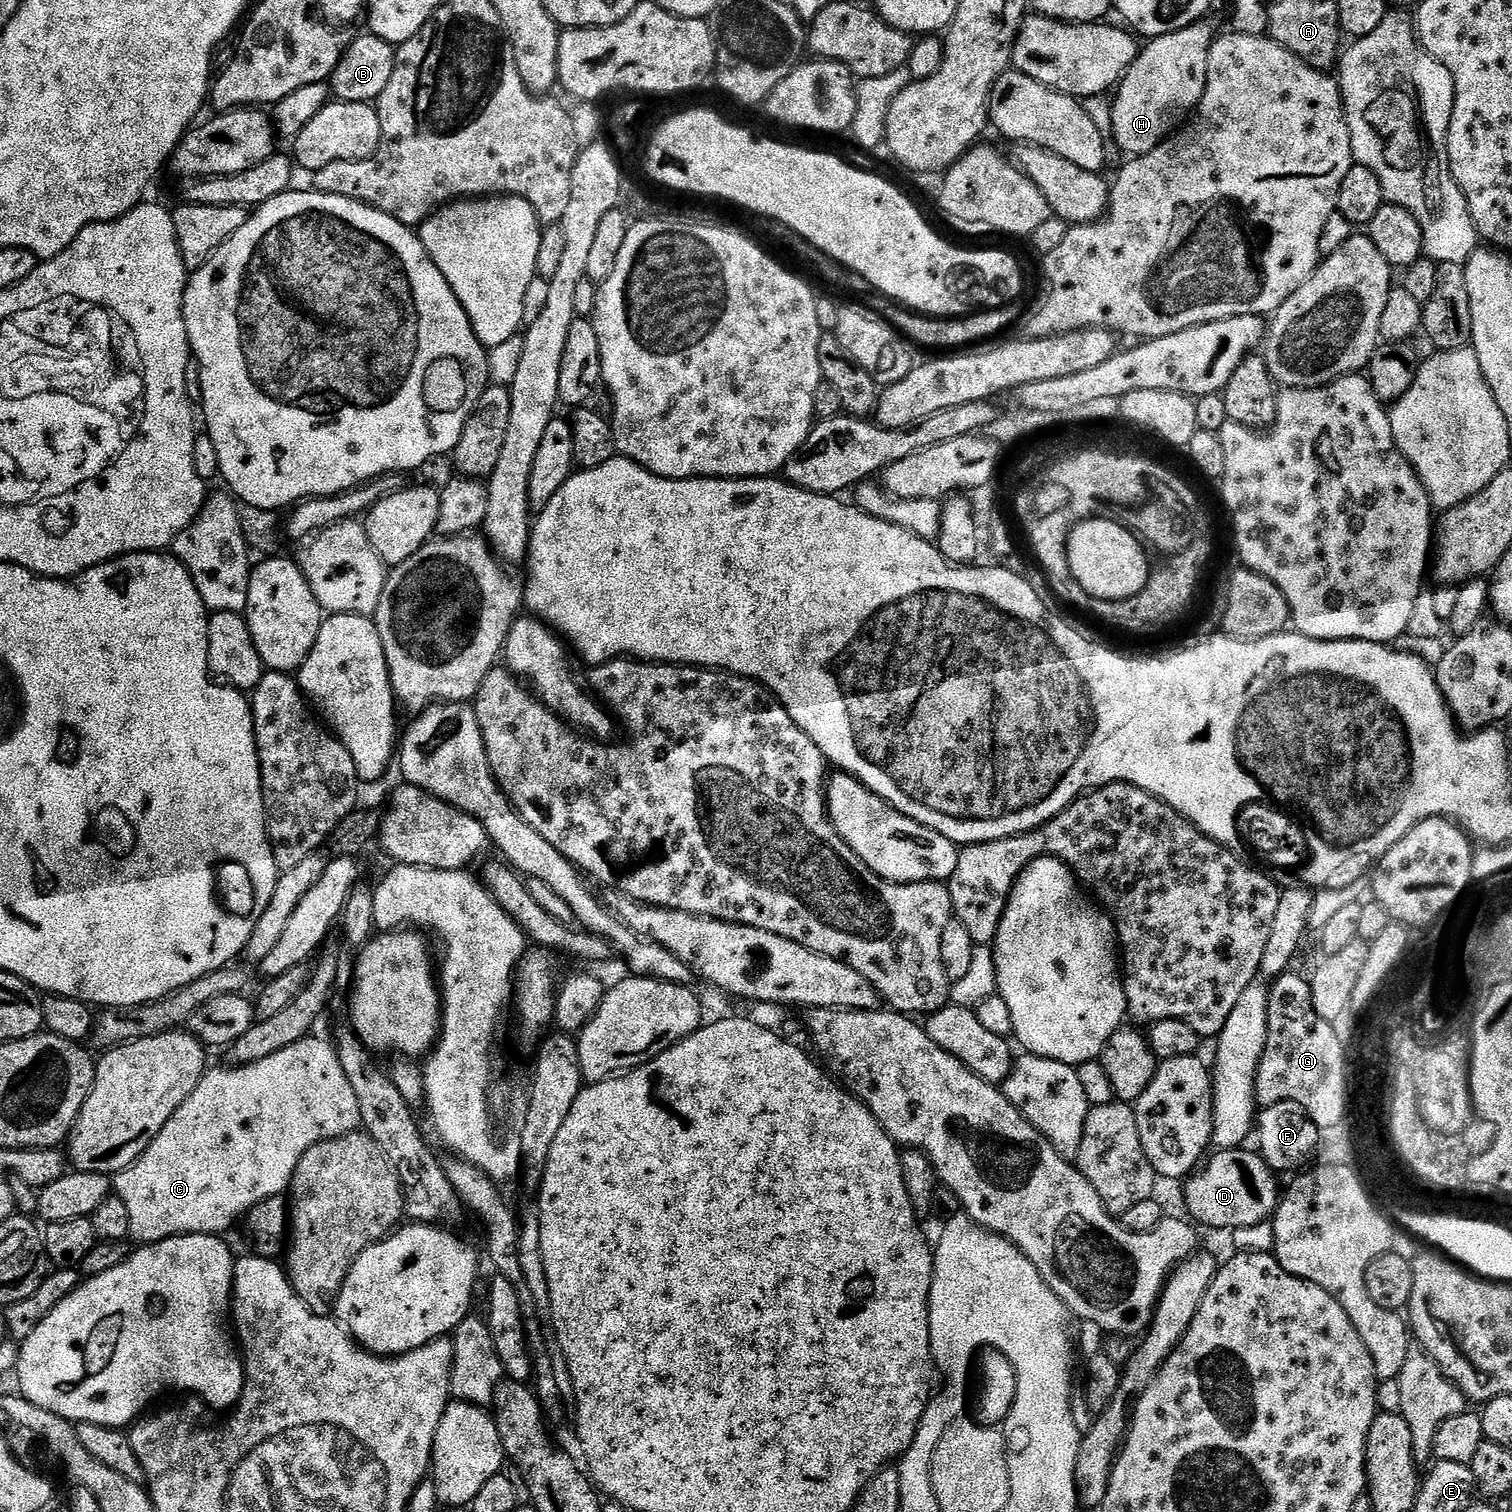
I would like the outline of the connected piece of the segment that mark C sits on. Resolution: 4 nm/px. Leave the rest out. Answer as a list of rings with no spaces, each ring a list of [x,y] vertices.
[[[305,1038],[294,1042],[294,1046],[286,1046],[286,1050],[278,1050],[278,1054],[270,1054],[270,1058],[262,1058],[253,1064],[239,1066],[213,1067],[205,1071],[204,1077],[198,1082],[198,1086],[182,1102],[182,1106],[173,1114],[166,1126],[150,1142],[148,1149],[134,1161],[126,1170],[115,1173],[114,1194],[126,1205],[126,1211],[130,1214],[130,1237],[137,1245],[157,1244],[163,1240],[169,1240],[175,1236],[220,1236],[235,1222],[243,1217],[256,1204],[260,1204],[271,1196],[284,1196],[289,1191],[292,1176],[296,1173],[298,1162],[302,1162],[302,1154],[310,1150],[323,1140],[333,1140],[339,1136],[345,1136],[357,1131],[361,1127],[360,1111],[358,1110],[358,1098],[354,1098],[354,1090],[346,1079],[342,1066],[336,1060],[336,1049],[331,1043],[324,1040],[312,1040]]]

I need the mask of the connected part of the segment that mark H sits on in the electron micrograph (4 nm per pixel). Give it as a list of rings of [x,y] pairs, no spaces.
[[[1205,18],[1182,30],[1151,37],[1145,43],[1148,45],[1145,48],[1143,45],[1137,51],[1136,60],[1115,89],[1116,101],[1112,104],[1112,136],[1122,151],[1129,152],[1127,154],[1129,157],[1144,156],[1150,150],[1154,150],[1163,140],[1177,131],[1200,104],[1202,94],[1206,90],[1206,74],[1212,42],[1218,35],[1218,29],[1210,21],[1211,19]]]

